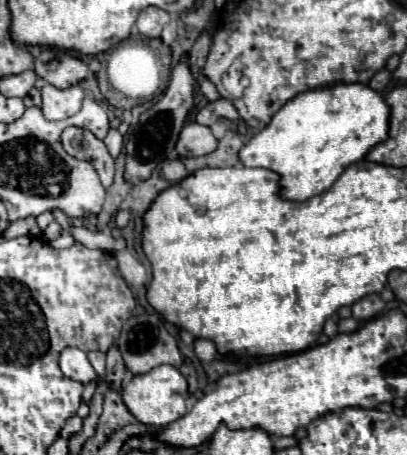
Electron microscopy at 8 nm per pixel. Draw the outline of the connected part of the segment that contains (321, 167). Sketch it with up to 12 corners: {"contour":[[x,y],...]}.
{"contour":[[360,83],[296,95],[242,147],[306,201],[388,137]]}

